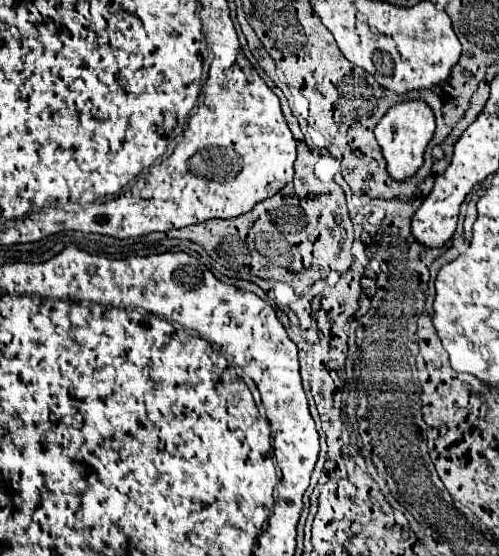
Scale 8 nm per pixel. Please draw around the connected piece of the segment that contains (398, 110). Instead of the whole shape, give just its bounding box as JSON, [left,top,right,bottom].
[374,101,434,181]

